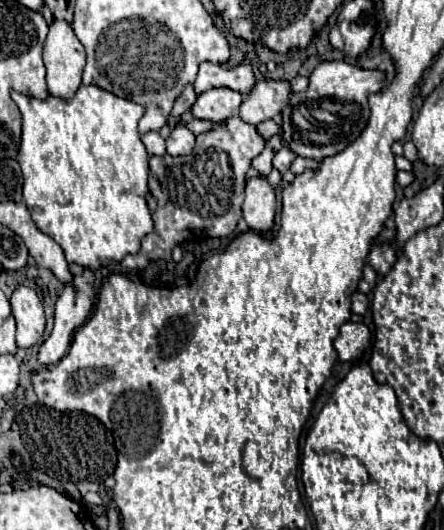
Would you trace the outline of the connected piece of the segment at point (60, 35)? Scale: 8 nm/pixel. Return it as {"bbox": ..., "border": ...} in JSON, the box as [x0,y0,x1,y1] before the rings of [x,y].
{"bbox":[44,18,86,98],"border":[[[54,18],[44,42],[44,64],[48,92],[58,98],[72,98],[82,84],[82,68],[86,64],[86,50],[74,34],[70,22]]]}

